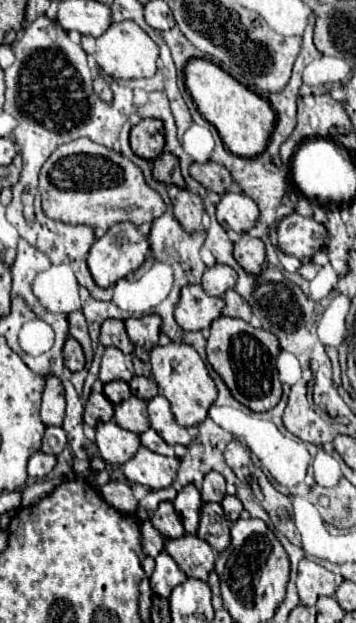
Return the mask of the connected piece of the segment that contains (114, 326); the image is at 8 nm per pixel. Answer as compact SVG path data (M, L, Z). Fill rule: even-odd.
M106 319L106 323L102 323L102 333L100 333L100 343L104 347L118 347L122 353L130 355L134 351L132 341L126 335L124 329L124 321L122 319Z

